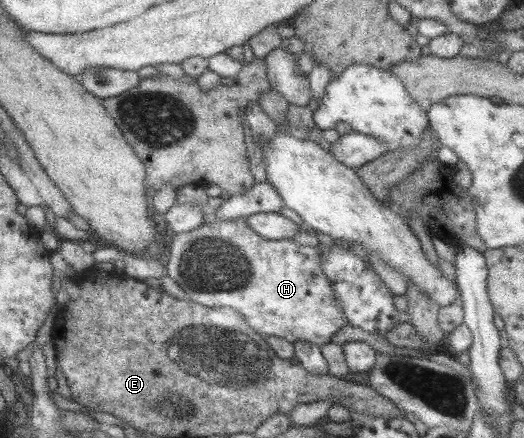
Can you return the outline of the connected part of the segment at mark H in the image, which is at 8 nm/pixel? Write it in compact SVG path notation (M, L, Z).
M244 217L231 221L215 218L196 229L175 233L166 247L168 257L162 262L166 263L167 275L190 301L211 308L234 309L244 317L251 329L263 337L276 335L290 343L304 339L320 346L328 343L330 336L346 325L344 312L334 298L331 282L320 268L316 247L298 245L289 239L264 239L246 224Z

